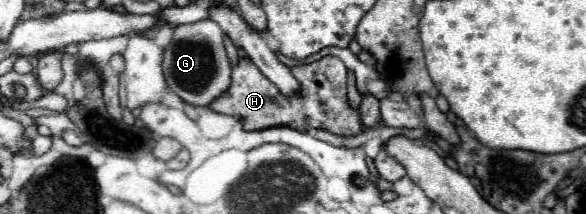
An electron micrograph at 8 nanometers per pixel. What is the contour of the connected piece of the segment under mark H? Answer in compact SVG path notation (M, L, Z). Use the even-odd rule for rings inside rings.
M327 55L319 61L291 67L291 73L299 81L299 95L287 99L279 89L251 63L251 59L243 57L231 71L229 89L219 95L209 109L215 113L235 115L241 119L245 131L261 131L267 127L295 127L297 131L307 129L325 129L335 135L359 135L365 131L359 109L349 105L347 99L347 67L339 57Z

